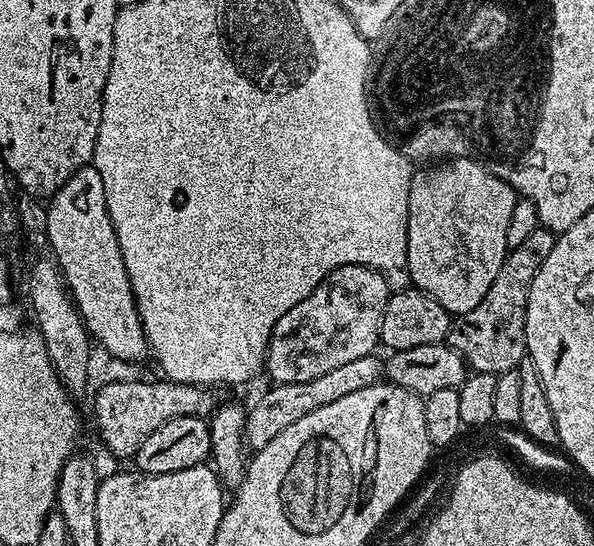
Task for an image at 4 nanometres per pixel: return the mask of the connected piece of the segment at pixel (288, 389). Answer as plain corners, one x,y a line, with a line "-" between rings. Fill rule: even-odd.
376,353
362,355
362,359
354,359
335,371
326,371
326,375
318,375
318,379
310,379
310,383
273,384
247,410
244,419
244,439
249,450
255,451
266,447
274,435
286,431
290,423
298,423
302,415
310,415
310,411
318,411
318,407
326,407
326,403
334,403
334,399
343,399
354,391
362,391
362,387
381,384
384,372
384,361

